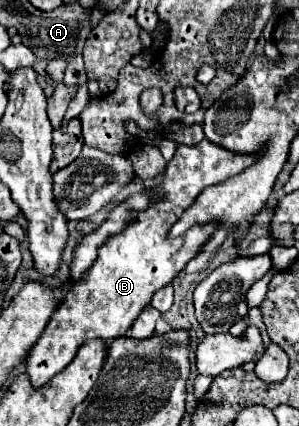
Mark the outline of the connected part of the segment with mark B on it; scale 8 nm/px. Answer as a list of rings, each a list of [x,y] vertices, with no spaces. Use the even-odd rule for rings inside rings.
[[[207,140],[197,146],[177,146],[173,160],[167,162],[165,178],[157,186],[157,190],[165,192],[163,202],[157,202],[151,210],[139,214],[139,222],[135,222],[127,234],[109,238],[99,248],[99,256],[87,276],[73,286],[63,304],[53,312],[37,344],[31,348],[27,356],[27,376],[33,388],[41,388],[61,372],[87,340],[111,342],[113,338],[127,334],[143,306],[151,302],[153,292],[167,286],[185,268],[185,264],[201,252],[203,244],[215,232],[215,226],[193,226],[183,238],[171,240],[167,238],[169,228],[181,218],[185,208],[193,204],[203,188],[239,174],[251,166],[253,160],[253,156],[231,154]]]

